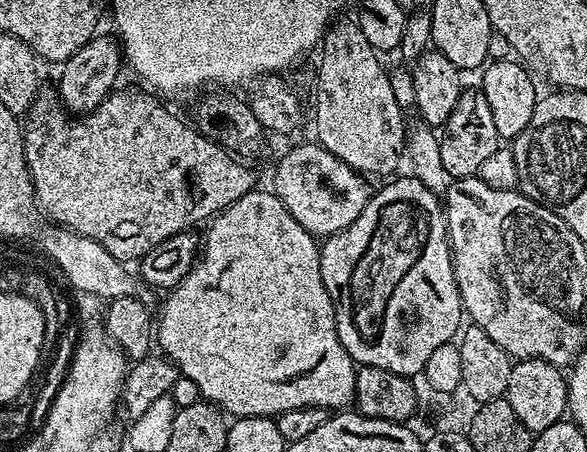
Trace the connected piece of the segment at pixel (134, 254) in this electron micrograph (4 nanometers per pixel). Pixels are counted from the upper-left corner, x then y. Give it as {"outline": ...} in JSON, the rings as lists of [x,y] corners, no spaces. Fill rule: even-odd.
{"outline":[[[117,88],[92,113],[72,116],[59,100],[37,100],[23,122],[25,161],[34,191],[49,222],[100,243],[123,263],[139,262],[158,243],[223,213],[242,195],[257,188],[247,164],[208,140],[199,129],[175,117],[151,92]]]}

